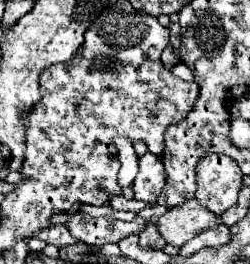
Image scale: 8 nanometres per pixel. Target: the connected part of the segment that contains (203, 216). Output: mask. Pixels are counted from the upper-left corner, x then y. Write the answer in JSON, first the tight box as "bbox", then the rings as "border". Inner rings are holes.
{"bbox":[157,199,217,247],"border":[[[191,199],[159,217],[157,227],[167,243],[181,247],[185,241],[189,241],[189,237],[193,237],[193,233],[217,227],[217,215],[199,205],[197,199]]]}

